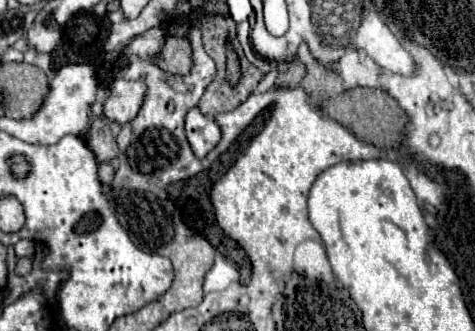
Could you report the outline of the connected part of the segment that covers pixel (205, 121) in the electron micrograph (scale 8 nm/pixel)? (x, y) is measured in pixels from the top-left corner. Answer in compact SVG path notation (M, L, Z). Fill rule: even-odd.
M198 107L190 109L190 113L186 115L186 135L198 159L204 159L218 145L222 137L220 127L214 121L214 117L202 115Z

